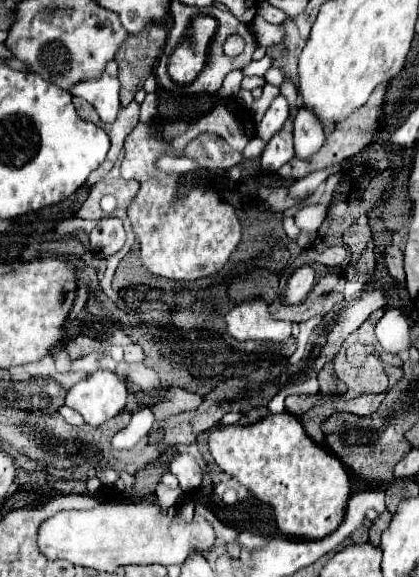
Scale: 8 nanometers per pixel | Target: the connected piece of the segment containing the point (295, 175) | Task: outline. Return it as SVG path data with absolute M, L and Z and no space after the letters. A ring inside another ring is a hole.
M380 85L380 87L372 93L372 97L368 99L368 103L366 103L364 107L360 107L356 113L352 113L346 121L336 123L334 133L328 137L328 141L324 143L324 147L322 147L314 157L310 157L308 161L300 161L300 159L294 157L292 161L288 161L288 163L278 171L278 175L280 175L282 179L302 179L302 177L306 177L306 175L310 175L310 173L314 173L314 171L318 171L318 169L332 167L332 165L336 165L336 163L340 163L340 161L344 161L344 159L354 157L358 151L362 151L368 143L374 141L374 133L376 133L376 129L378 129L380 105L382 105L382 101L384 101L384 93L386 93L386 85Z

